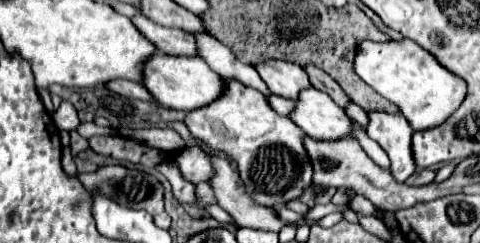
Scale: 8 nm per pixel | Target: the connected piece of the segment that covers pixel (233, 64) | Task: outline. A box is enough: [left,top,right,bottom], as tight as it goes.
[195,34,271,96]

